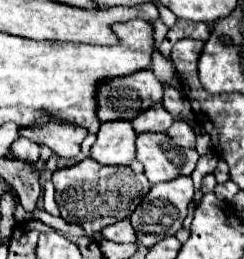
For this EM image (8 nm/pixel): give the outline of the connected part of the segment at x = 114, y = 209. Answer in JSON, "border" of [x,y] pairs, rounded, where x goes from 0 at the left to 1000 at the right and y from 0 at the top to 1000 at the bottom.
{"border":[[[344,614],[303,645],[238,653],[213,676],[213,699],[230,722],[230,792],[246,807],[246,838],[279,861],[328,869],[352,907],[385,907],[434,869],[533,838],[623,722],[582,668],[549,668],[525,637],[410,637],[385,614]]]}

